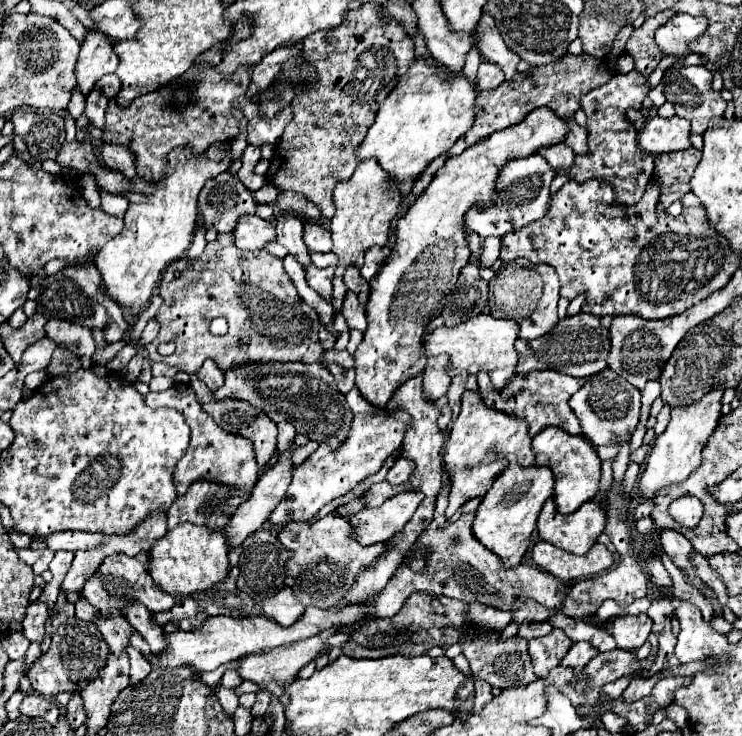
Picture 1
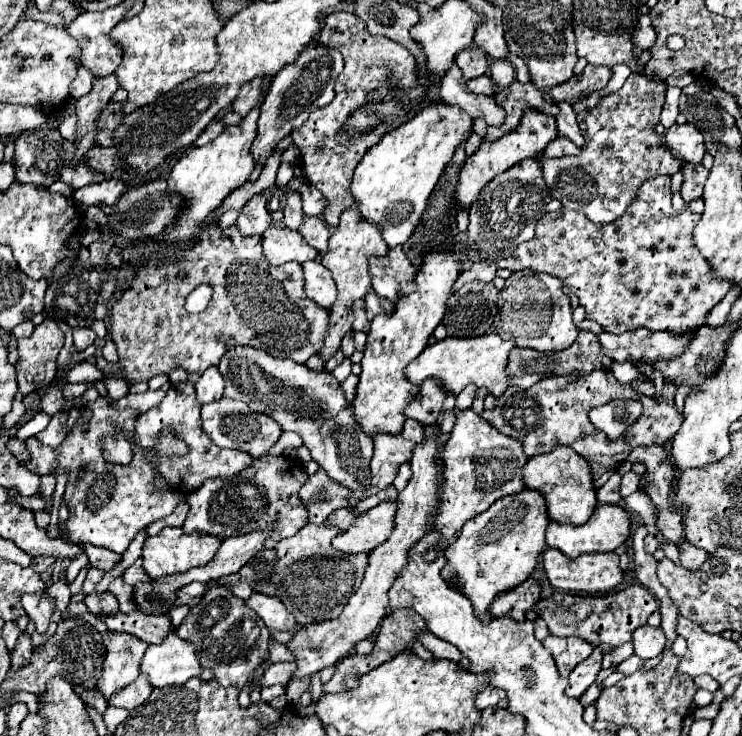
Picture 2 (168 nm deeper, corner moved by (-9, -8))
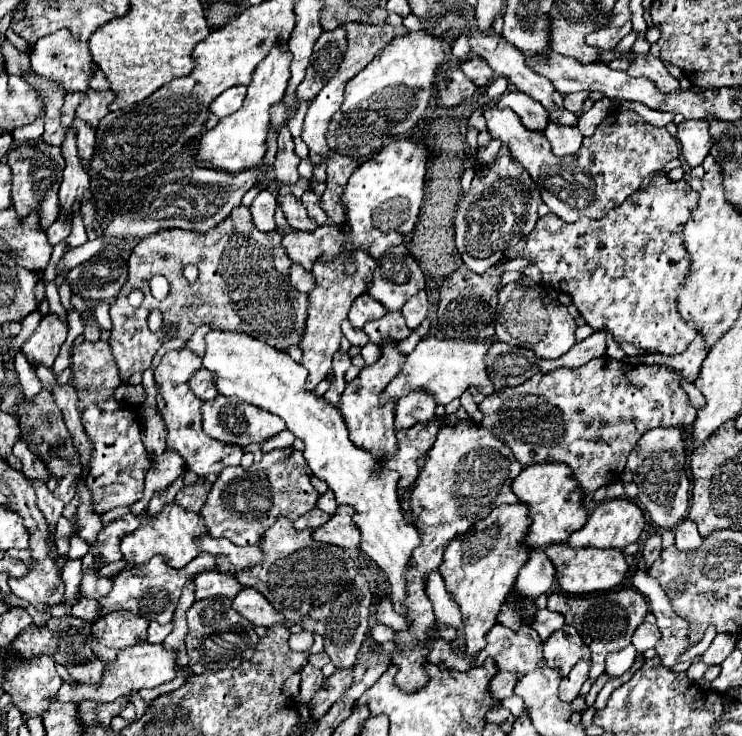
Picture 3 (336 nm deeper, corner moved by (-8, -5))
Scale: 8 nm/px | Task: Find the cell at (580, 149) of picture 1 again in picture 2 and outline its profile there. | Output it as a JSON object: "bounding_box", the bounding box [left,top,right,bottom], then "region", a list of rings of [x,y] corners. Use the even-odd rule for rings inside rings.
{"bounding_box":[555,104,585,146],"region":[[[559,104],[559,116],[555,116],[555,120],[557,120],[557,130],[559,130],[561,136],[567,136],[577,146],[585,144],[583,130],[579,128],[579,122],[575,118],[575,112],[573,112],[571,104]]]}

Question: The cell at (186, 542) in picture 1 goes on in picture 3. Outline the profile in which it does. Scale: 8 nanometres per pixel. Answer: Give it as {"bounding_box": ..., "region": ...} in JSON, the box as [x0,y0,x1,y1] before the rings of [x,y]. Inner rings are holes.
{"bounding_box":[122,505,208,569],"region":[[[166,505],[162,509],[162,513],[156,519],[150,519],[146,513],[140,513],[138,517],[142,517],[142,527],[138,527],[134,533],[128,533],[122,539],[122,555],[124,561],[128,561],[130,567],[138,567],[144,565],[146,561],[150,561],[150,557],[154,555],[162,555],[166,557],[166,563],[174,569],[180,569],[184,565],[188,565],[196,555],[198,555],[198,543],[196,539],[204,533],[208,533],[202,517],[198,513],[186,511],[180,505]]]}

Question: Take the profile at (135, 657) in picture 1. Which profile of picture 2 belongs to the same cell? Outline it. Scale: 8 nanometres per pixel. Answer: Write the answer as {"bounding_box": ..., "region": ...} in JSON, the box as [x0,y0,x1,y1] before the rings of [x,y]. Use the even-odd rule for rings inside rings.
{"bounding_box":[109,676,153,710],"region":[[[139,676],[127,688],[123,688],[123,692],[115,692],[115,696],[111,696],[109,704],[125,708],[125,710],[131,710],[131,708],[137,708],[139,704],[143,704],[149,698],[151,690],[153,688],[147,684],[147,678]]]}

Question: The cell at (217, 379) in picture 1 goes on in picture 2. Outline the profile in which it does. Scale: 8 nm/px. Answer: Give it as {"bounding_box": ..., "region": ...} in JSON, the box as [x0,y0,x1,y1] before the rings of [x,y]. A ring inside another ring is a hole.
{"bounding_box":[197,366,223,404],"region":[[[217,366],[205,370],[197,382],[197,400],[201,404],[215,402],[223,396],[223,376]]]}

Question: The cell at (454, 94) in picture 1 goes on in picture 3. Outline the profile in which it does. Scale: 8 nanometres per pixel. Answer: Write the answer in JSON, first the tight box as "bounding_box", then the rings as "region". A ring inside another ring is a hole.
{"bounding_box":[342,139,432,257],"region":[[[398,139],[374,153],[370,159],[366,159],[348,179],[348,185],[342,195],[342,203],[346,205],[346,227],[350,227],[350,237],[354,247],[366,249],[372,257],[384,255],[390,247],[396,247],[404,241],[404,237],[414,229],[418,211],[424,201],[424,183],[426,183],[426,165],[430,161],[432,151],[426,143],[418,139]]]}

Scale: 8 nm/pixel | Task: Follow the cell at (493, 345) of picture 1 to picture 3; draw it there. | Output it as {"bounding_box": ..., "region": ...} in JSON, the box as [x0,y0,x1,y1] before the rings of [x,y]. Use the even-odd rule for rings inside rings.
{"bounding_box":[382,335,494,405],"region":[[[434,335],[424,337],[416,349],[408,355],[408,361],[404,363],[402,371],[388,383],[388,387],[384,389],[382,401],[388,399],[400,399],[402,395],[416,391],[416,389],[424,389],[428,393],[434,395],[436,403],[446,405],[452,399],[460,397],[468,387],[476,387],[482,395],[492,395],[494,393],[494,385],[488,377],[488,369],[486,369],[486,355],[490,349],[492,341],[462,341],[462,339],[446,339],[440,341]]]}

